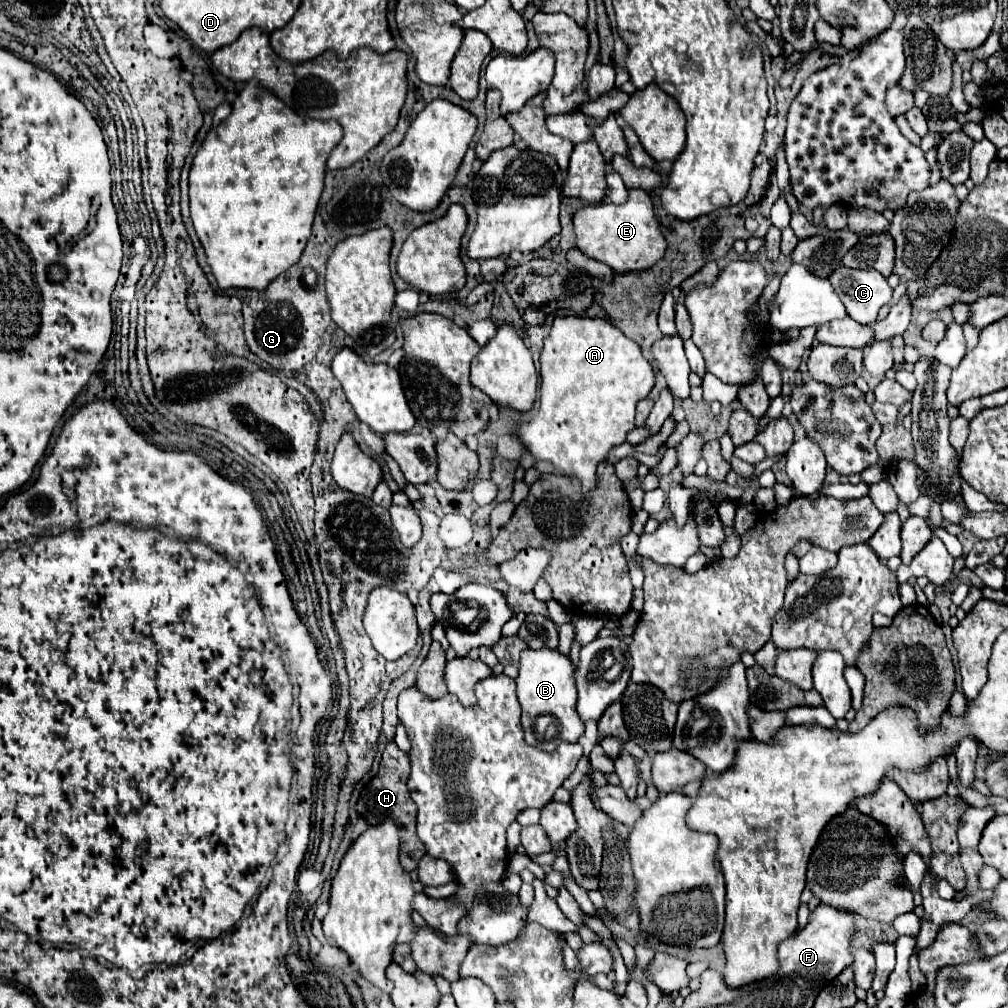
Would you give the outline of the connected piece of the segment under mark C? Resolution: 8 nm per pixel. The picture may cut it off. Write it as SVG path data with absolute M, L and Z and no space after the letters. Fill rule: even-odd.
M839 267L829 277L835 293L847 307L847 315L861 323L869 325L877 319L877 313L883 305L891 301L893 289L879 271L857 271Z

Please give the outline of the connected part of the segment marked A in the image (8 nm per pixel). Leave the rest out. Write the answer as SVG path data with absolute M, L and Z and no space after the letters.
M555 317L549 335L541 349L541 407L537 417L519 427L519 439L537 461L551 461L555 473L577 477L583 485L583 495L595 487L595 469L607 459L609 451L627 441L627 433L635 429L637 401L645 399L655 385L651 363L643 357L635 341L615 329L605 319L589 317Z

